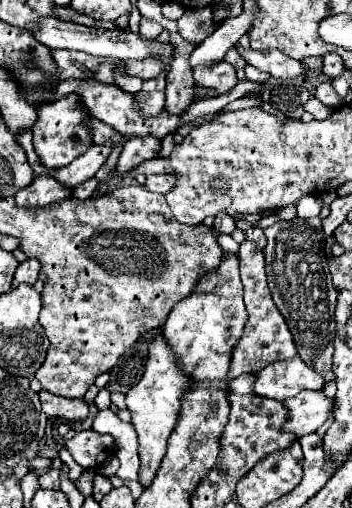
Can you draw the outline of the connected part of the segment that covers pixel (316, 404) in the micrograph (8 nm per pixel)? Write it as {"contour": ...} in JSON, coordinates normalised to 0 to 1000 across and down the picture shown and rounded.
{"contour":[[[915,768],[898,772],[852,772],[835,783],[807,787],[813,831],[801,835],[801,850],[824,850],[847,862],[898,850],[932,823],[932,811],[949,803],[949,787],[926,783]]]}

